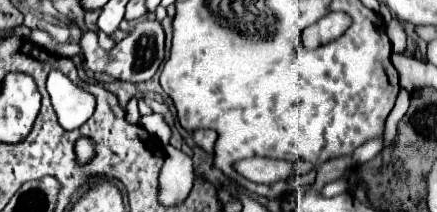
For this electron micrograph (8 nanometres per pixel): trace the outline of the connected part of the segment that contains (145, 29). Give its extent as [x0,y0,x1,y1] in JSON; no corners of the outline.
[79,20,164,84]

